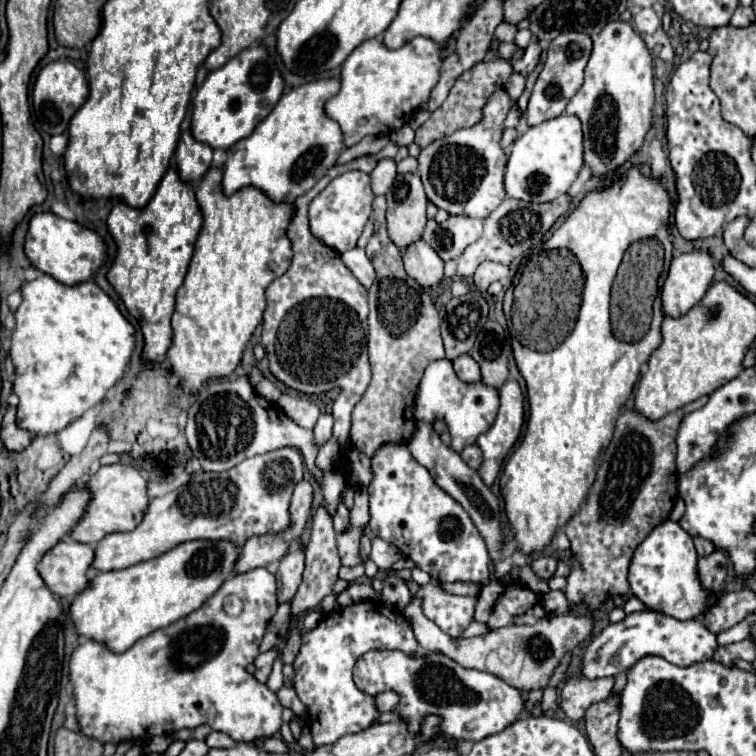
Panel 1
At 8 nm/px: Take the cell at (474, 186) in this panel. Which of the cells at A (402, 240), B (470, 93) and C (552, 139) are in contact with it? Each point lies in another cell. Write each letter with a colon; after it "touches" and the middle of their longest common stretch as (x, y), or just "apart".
A: touches (423, 187)
B: touches (465, 127)
C: touches (504, 173)

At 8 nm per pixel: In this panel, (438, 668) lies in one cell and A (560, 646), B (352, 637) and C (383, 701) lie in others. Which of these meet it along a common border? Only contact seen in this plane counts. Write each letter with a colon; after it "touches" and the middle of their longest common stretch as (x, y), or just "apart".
A: touches (475, 669)
B: touches (365, 653)
C: touches (391, 691)

